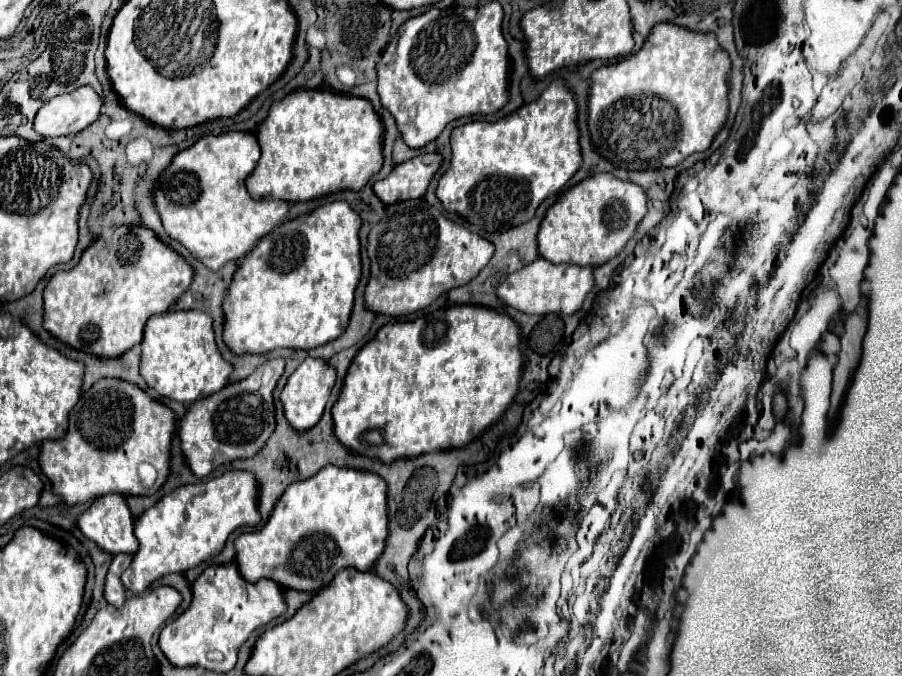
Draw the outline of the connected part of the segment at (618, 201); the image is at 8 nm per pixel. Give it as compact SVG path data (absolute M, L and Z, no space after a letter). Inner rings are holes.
M595 173L567 189L553 207L547 209L539 231L539 253L551 263L579 263L599 267L617 257L635 235L647 213L647 195L633 181L623 181L611 173Z

